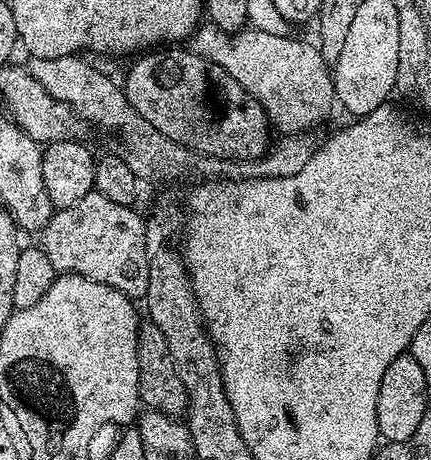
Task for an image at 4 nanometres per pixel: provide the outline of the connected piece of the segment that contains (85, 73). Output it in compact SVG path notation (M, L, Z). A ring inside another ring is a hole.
M63 55L62 57L29 58L26 69L50 97L65 103L76 118L85 124L93 123L96 127L105 127L108 131L118 131L131 148L128 152L136 168L136 177L141 181L147 179L168 179L179 171L193 171L205 180L209 179L273 179L274 177L294 177L306 166L306 161L315 153L318 143L308 133L285 134L281 143L271 148L263 159L215 159L209 155L198 155L189 147L162 137L150 121L142 118L130 105L124 95L124 88L108 75L103 75L96 67L87 63L87 58L80 55Z

